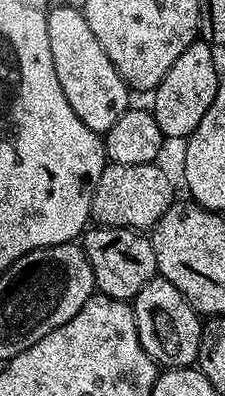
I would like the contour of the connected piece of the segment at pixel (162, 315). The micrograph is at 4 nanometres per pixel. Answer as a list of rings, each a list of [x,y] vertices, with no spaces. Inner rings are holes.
[[[162,277],[151,278],[146,284],[142,284],[142,292],[138,292],[130,302],[134,312],[134,320],[138,328],[138,340],[142,348],[157,363],[175,364],[184,368],[196,357],[202,354],[200,348],[200,328],[202,325],[201,315],[197,314],[193,306],[170,284],[170,280]]]

